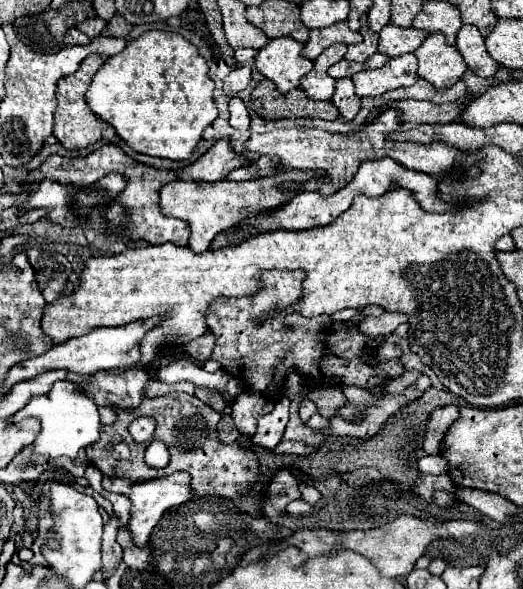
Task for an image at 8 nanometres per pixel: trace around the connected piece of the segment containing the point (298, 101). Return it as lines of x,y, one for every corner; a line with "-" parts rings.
268,79
260,81
252,91
252,109
262,119
284,119
284,117
318,117
334,121
340,113
330,101
314,101
302,93
302,89
292,89
282,95
276,85

